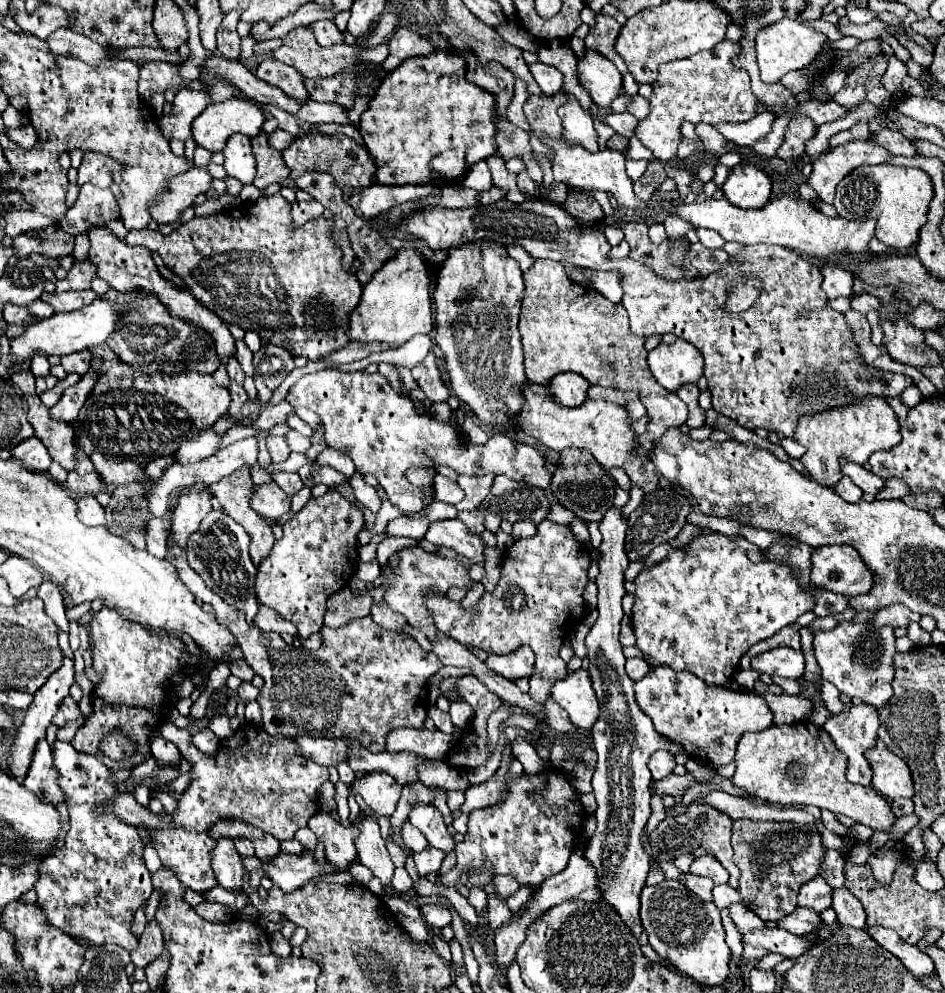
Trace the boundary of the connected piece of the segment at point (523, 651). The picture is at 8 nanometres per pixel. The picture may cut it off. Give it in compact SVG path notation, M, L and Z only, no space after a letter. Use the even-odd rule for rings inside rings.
M520 646L514 654L490 654L486 666L508 680L530 676L534 668L534 652L528 646Z

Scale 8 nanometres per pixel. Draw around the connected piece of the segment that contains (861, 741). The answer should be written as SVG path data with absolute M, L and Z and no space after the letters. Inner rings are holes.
M854 704L848 712L844 714L834 714L828 718L828 722L824 724L824 730L830 734L830 738L834 740L836 748L842 750L842 754L846 754L848 758L848 768L846 768L846 778L848 782L854 784L862 784L862 786L870 786L872 780L872 770L868 760L864 758L864 752L874 748L876 744L876 730L878 730L880 722L878 722L878 712L874 706L870 704Z

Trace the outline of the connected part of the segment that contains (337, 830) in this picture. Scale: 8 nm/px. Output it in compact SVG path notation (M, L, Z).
M324 812L314 814L314 818L310 818L308 828L324 840L326 846L326 858L330 862L334 862L340 870L346 870L346 866L350 864L350 860L356 856L356 848L354 848L354 838L358 836L358 832L352 826L344 826L338 820L330 818Z

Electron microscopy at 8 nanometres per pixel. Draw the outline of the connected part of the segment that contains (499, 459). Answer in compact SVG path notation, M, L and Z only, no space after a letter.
M320 370L320 372L300 378L288 390L286 400L292 406L306 406L306 408L314 410L322 420L326 444L330 448L338 448L338 450L346 452L352 458L352 462L356 464L356 470L360 474L374 474L378 484L386 490L388 500L394 506L398 506L404 514L422 510L424 498L426 498L422 488L418 488L406 480L406 470L412 466L418 466L418 468L422 466L430 472L436 472L436 468L440 468L440 466L448 466L448 468L456 470L458 474L468 474L468 476L504 474L508 478L514 478L516 482L526 482L526 484L540 486L540 488L548 488L550 480L552 480L552 472L548 472L548 468L546 468L546 458L536 448L532 448L528 444L514 442L506 434L494 434L488 438L486 444L474 444L464 438L464 432L460 430L460 426L450 424L450 422L440 422L432 414L422 414L414 406L410 396L394 390L390 386L390 382L378 372L376 374L364 374L364 372L344 374L340 370Z

